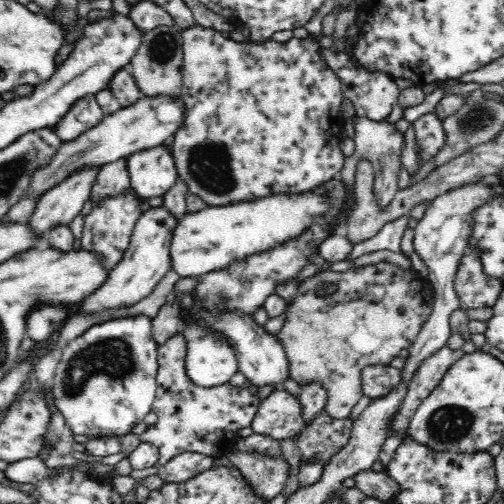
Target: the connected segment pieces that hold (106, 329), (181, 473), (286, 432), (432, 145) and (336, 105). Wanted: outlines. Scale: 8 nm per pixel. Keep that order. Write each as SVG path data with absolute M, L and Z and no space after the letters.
M137 314L129 317L120 317L119 319L110 319L103 323L94 324L85 330L81 336L76 337L68 343L68 345L62 350L62 356L58 360L58 363L54 370L54 375L51 384L51 390L54 394L54 405L62 413L64 422L67 424L68 431L72 434L78 434L78 436L84 436L84 438L122 438L126 434L132 433L132 430L144 422L144 418L149 412L152 412L152 406L156 395L156 375L159 367L157 361L157 350L159 344L154 340L152 336L152 317L146 314Z
M182 452L170 459L164 466L157 466L157 475L166 482L180 484L188 482L196 474L206 472L212 467L212 456L198 454L197 452Z
M286 390L272 392L260 403L251 427L254 433L279 441L296 438L304 428L299 399L292 397Z
M432 110L422 114L414 123L414 130L416 130L416 143L423 149L423 154L418 156L422 165L428 164L428 160L432 156L438 154L438 150L444 144L445 135L442 129L442 119L436 111Z
M194 24L187 29L183 29L183 86L181 90L181 101L184 103L184 122L174 134L172 140L171 154L178 172L178 180L184 183L189 194L198 197L207 207L230 206L230 204L240 204L240 202L254 202L254 200L276 197L279 195L300 195L312 191L315 187L322 185L328 180L339 177L343 169L345 158L340 150L340 140L342 139L342 124L344 121L342 112L342 82L328 65L322 55L322 46L318 39L310 37L293 37L286 43L276 42L270 38L266 42L256 42L246 40L237 42L229 37L224 37L222 32L213 28Z

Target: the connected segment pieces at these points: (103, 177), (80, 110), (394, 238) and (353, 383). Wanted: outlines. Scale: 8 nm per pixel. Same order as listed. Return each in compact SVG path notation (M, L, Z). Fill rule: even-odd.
M118 160L98 169L94 186L92 186L90 201L92 201L93 206L98 206L100 201L120 197L128 192L131 192L131 187L127 160Z
M95 95L84 96L78 100L75 106L62 118L62 121L53 129L62 143L73 140L97 126L103 119L102 108L97 103Z
M422 202L422 204L418 204L414 210L411 210L409 214L402 216L402 218L384 223L372 238L355 244L349 260L358 259L361 256L379 250L390 250L395 253L402 253L402 251L400 251L400 244L402 236L404 236L404 232L408 227L408 217L414 217L420 220L425 213L427 205L428 202Z
M382 262L375 266L363 266L356 269L351 269L346 272L338 272L337 274L334 271L321 271L318 270L313 275L306 277L298 284L297 295L295 299L289 303L287 306L287 311L285 312L283 326L281 327L279 333L275 336L277 341L282 345L284 352L286 353L288 362L289 362L289 371L291 378L296 381L296 384L299 384L301 388L307 387L310 384L317 384L318 387L322 387L327 393L327 403L325 406L324 412L332 418L340 419L349 418L352 408L360 402L360 399L365 396L362 389L362 370L366 366L390 366L390 363L394 358L398 358L402 354L402 350L410 350L410 346L414 344L414 340L418 338L424 322L427 318L430 318L432 310L434 310L434 297L433 293L424 290L416 281L416 276L413 273L408 273L408 271L403 271L398 266L392 266L388 262ZM322 283L336 283L338 284L338 292L332 294L332 296L321 296L317 295L317 290ZM368 286L382 286L384 288L384 298L380 301L368 301L366 299L366 292L368 292Z

